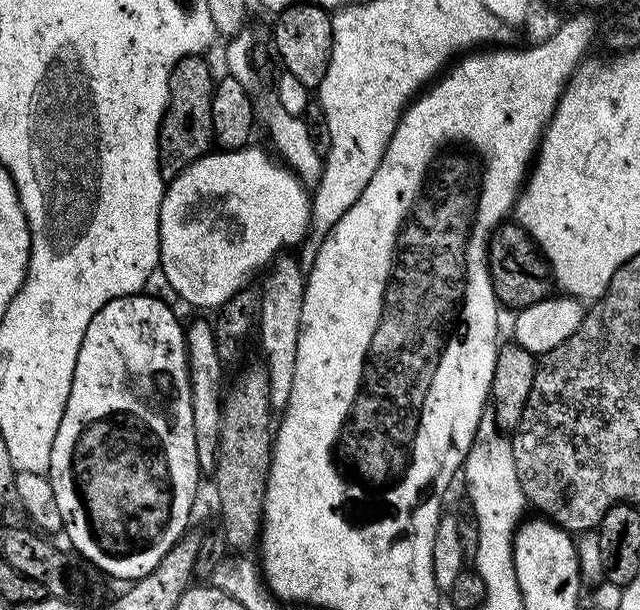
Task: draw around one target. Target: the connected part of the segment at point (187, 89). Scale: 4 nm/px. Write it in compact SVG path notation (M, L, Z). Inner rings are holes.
M200 54L183 56L172 67L168 79L168 108L160 123L160 177L165 181L173 180L184 168L188 168L195 160L207 156L213 147L212 89L214 83L205 57Z

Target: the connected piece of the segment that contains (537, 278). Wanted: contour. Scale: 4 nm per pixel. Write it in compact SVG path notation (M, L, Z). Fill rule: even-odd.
M515 222L501 223L492 232L488 243L488 273L497 301L512 310L530 307L549 294L550 269L547 260L540 255L535 240L527 230ZM509 223L509 224L508 224Z

